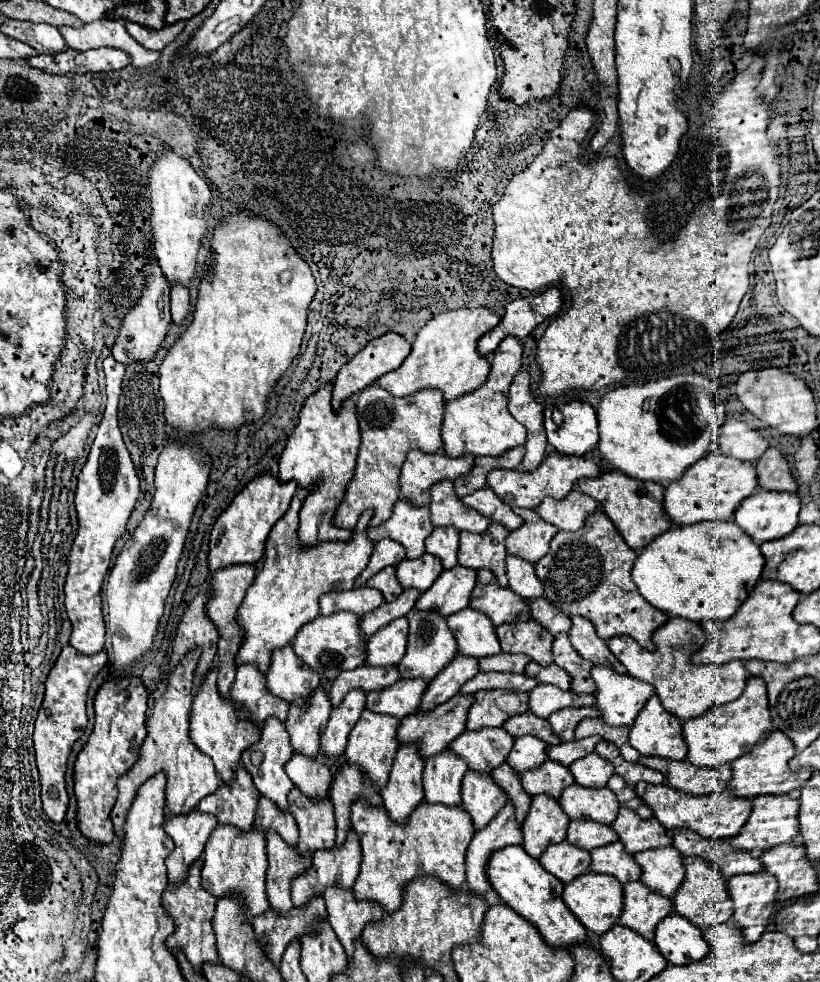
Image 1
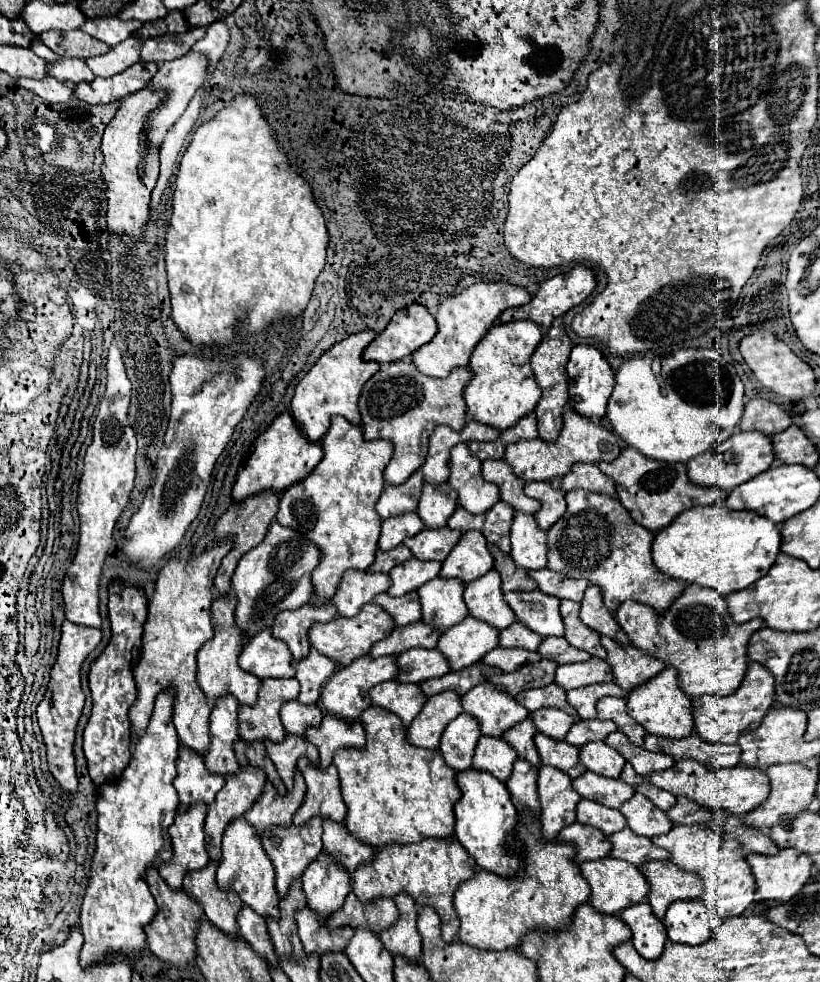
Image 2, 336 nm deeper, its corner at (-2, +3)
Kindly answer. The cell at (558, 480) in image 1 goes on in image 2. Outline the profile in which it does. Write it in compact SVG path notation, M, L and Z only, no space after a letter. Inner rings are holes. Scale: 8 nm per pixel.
M567 409L563 415L563 429L557 437L557 443L545 443L541 439L511 443L505 449L505 461L509 463L509 467L519 479L523 479L525 483L531 483L531 481L551 481L555 477L561 479L571 471L575 463L613 461L619 453L621 453L621 447L617 451L617 437L611 431Z

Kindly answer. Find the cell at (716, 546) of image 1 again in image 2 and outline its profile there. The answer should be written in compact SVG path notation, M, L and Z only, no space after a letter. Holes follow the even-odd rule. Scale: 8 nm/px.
M715 503L715 505L705 505L705 507L693 507L681 513L671 525L661 529L653 539L651 555L653 555L655 567L667 577L679 579L687 585L697 583L703 587L711 587L721 597L727 597L733 591L747 589L757 579L767 575L769 567L775 563L779 555L779 543L781 543L779 529L769 519L757 513L749 513L749 511L731 511L723 503Z

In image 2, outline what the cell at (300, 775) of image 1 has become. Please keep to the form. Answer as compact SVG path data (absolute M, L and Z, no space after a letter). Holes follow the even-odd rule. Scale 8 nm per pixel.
M289 701L281 707L281 721L285 727L285 733L305 737L305 731L309 727L319 727L323 719L323 711L317 705L301 705L297 701Z

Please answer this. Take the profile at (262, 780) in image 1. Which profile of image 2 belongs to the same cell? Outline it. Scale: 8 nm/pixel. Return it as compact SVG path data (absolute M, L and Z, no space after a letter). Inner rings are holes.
M267 679L259 689L259 699L255 707L239 707L239 731L245 743L273 741L281 743L285 739L285 729L281 725L281 705L297 699L299 681L297 679Z

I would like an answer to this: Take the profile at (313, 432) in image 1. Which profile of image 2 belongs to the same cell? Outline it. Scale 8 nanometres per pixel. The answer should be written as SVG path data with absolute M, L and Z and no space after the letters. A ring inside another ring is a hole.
M361 331L355 335L345 337L343 341L335 343L329 351L325 351L319 361L311 367L311 371L301 379L295 387L295 395L291 401L291 417L299 431L305 435L307 441L317 443L331 425L333 415L343 415L353 425L359 425L359 393L363 385L379 371L379 365L373 361L363 361L361 355L365 347L377 337L373 331Z

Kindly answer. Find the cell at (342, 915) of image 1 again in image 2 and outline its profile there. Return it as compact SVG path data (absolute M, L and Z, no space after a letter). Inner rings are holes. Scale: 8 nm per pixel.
M331 819L323 821L323 849L337 859L337 863L347 869L347 873L355 873L355 869L367 861L373 861L375 851L369 845L359 843L349 835L345 825L339 825Z

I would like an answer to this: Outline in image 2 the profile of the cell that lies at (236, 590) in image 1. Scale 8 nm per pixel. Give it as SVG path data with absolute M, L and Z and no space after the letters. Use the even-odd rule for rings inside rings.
M277 521L269 525L265 539L247 551L233 573L233 591L237 595L235 623L249 641L267 627L273 627L277 613L293 611L311 601L311 571L319 563L319 549L301 533L281 527Z

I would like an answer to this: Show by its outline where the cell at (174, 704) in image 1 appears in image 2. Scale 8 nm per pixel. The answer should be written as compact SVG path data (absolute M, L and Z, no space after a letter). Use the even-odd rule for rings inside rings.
M223 541L207 549L195 559L171 557L169 563L161 569L155 583L153 599L149 601L149 613L143 627L143 653L141 661L133 669L137 683L137 701L129 709L131 737L137 741L145 727L149 725L155 699L165 689L173 689L173 723L179 733L181 743L193 753L205 757L211 743L209 737L209 713L211 707L201 693L195 673L197 673L197 651L213 637L211 623L211 603L213 603L213 579L221 565L221 559L229 553L231 541Z

